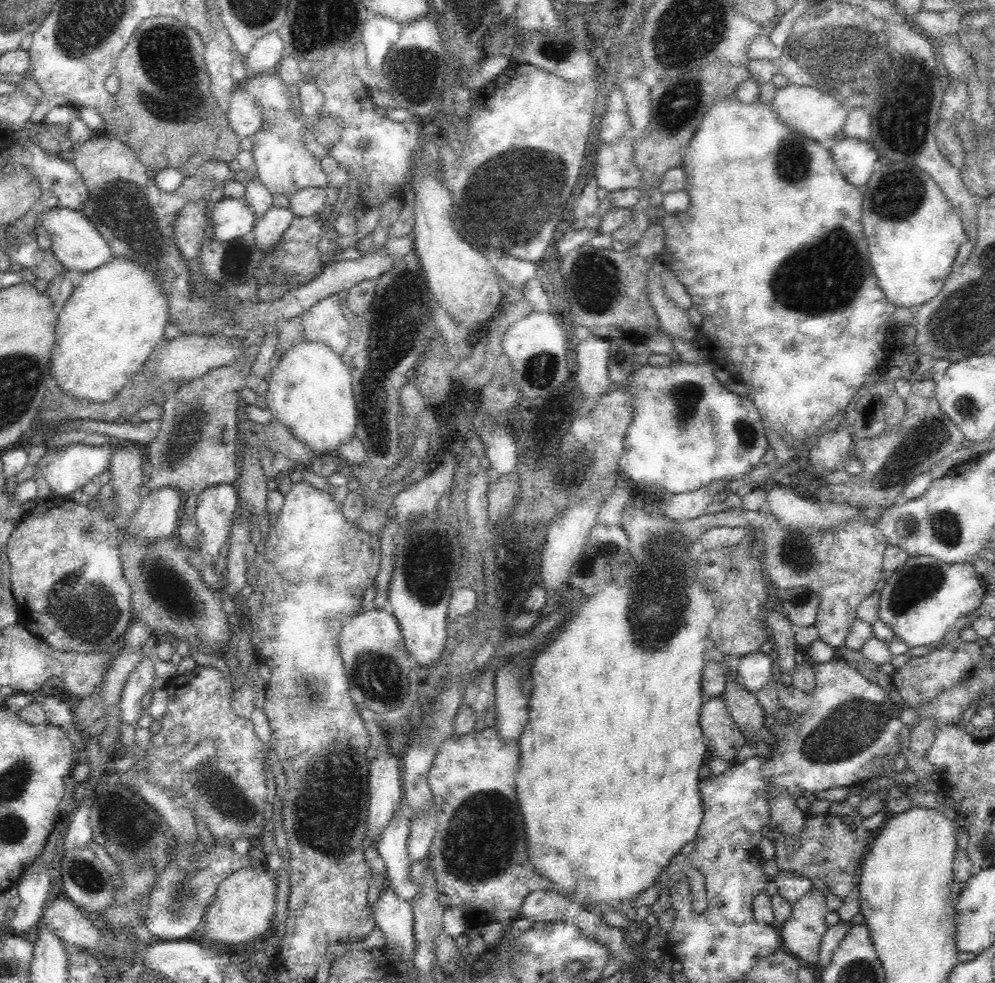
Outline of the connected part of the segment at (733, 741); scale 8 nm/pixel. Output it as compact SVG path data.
M724 696L704 701L699 715L708 756L722 757L728 763L734 761L748 740L729 715Z

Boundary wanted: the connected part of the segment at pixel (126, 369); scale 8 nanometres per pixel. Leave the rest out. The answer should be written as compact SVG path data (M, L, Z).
M112 258L110 262L102 264L100 268L92 272L85 272L82 281L78 287L74 288L72 295L68 298L66 305L61 308L57 314L57 323L55 326L55 341L52 347L52 358L50 358L50 372L58 384L58 388L66 394L66 396L74 396L76 400L88 400L88 402L110 402L118 396L118 392L122 392L122 388L130 383L130 380L141 372L146 362L151 358L155 348L164 340L163 334L166 326L169 325L168 320L168 299L166 293L162 292L162 286L156 286L155 278L147 270L138 268L138 264L128 262L122 258Z

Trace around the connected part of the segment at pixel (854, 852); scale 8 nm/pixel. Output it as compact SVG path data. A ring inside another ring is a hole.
M838 813L811 816L807 815L802 834L791 840L781 834L775 841L775 860L783 871L794 871L810 880L819 878L824 881L828 891L844 900L853 890L859 875L859 868L872 840L872 835L864 825L845 824Z

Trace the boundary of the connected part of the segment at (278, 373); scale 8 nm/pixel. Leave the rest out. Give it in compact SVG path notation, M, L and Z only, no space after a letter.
M304 340L282 355L278 364L271 370L265 395L266 408L278 419L298 442L316 454L336 452L342 444L355 438L357 405L354 400L350 369L343 363L338 353L321 342Z

